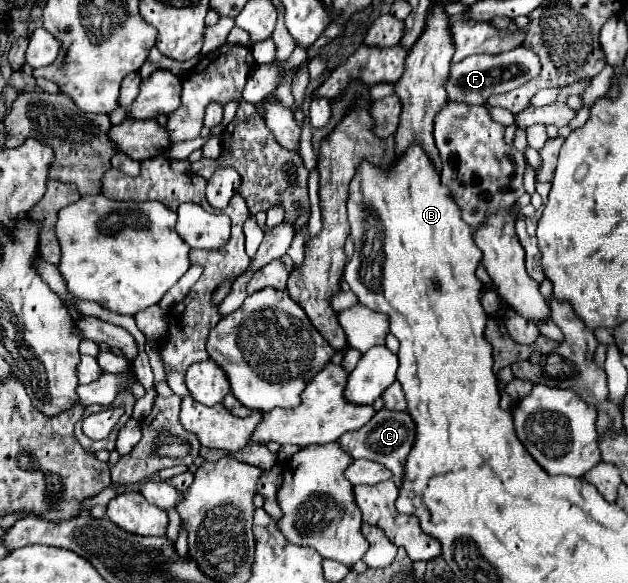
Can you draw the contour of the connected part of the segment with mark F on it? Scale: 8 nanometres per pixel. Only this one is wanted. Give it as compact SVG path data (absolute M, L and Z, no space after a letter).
M516 47L516 49L500 53L500 55L470 55L464 61L452 65L446 91L448 91L448 99L484 105L490 95L508 93L508 91L532 81L534 77L538 77L538 73L540 73L540 59L528 47Z

